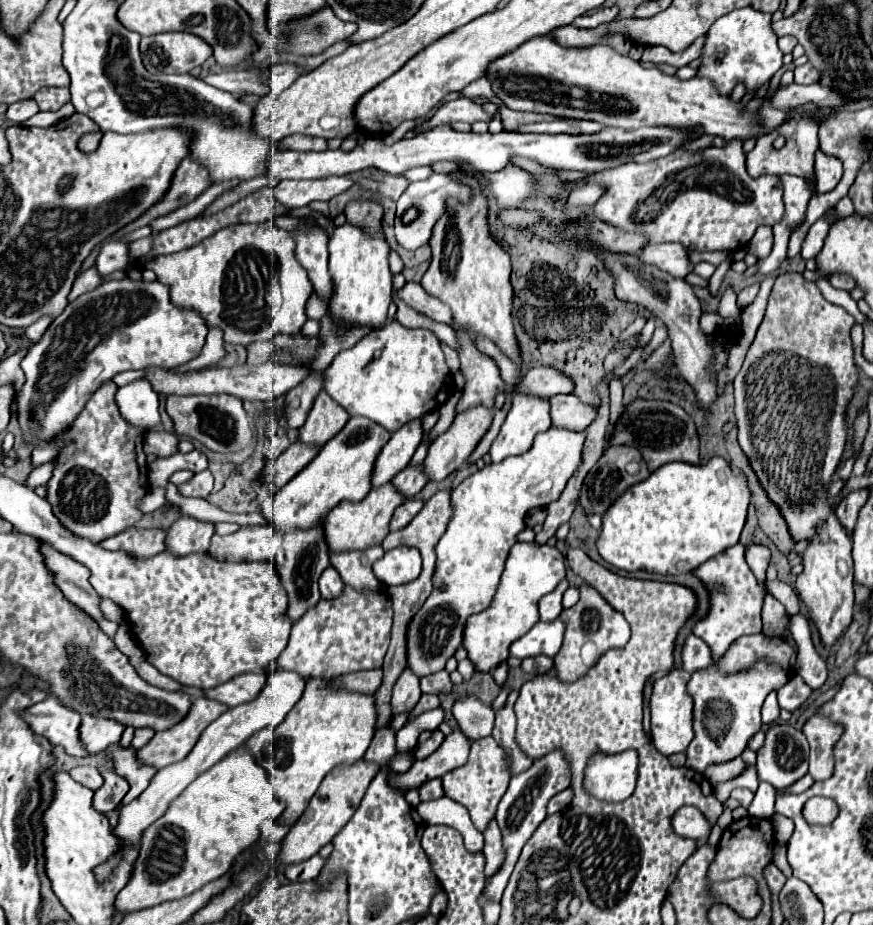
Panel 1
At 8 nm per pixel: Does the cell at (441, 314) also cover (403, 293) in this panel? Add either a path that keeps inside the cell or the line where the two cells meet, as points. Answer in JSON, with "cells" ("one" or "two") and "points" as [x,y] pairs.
{"cells":"one","points":[[418,297]]}

